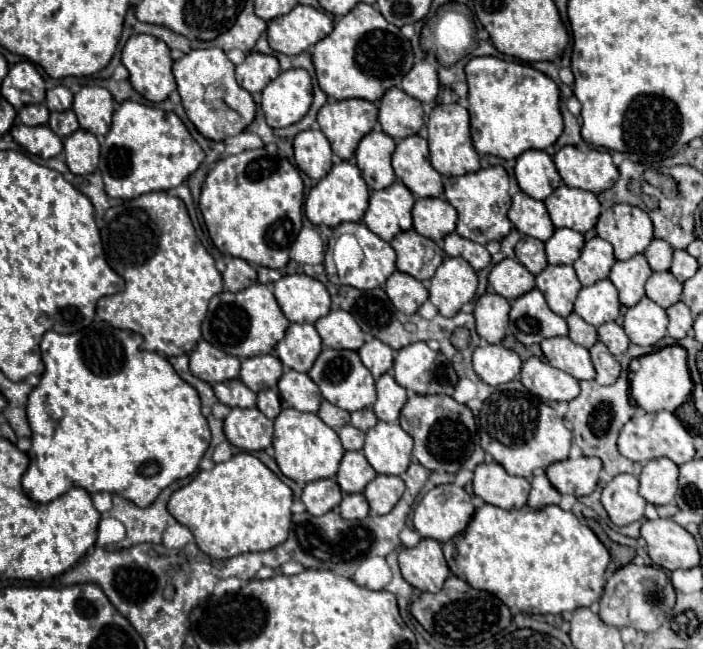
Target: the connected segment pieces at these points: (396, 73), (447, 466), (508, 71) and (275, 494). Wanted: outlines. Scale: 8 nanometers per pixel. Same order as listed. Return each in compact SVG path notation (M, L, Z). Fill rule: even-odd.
M359 3L343 15L335 29L313 45L311 59L321 91L335 99L367 99L379 101L385 89L399 85L403 75L413 65L411 43L401 37L399 27L385 21L385 17L371 5Z
M411 393L399 425L413 437L413 455L429 471L455 473L469 459L475 447L475 417L467 405L457 403L449 395L417 395Z
M473 57L465 65L469 85L469 115L471 115L471 139L481 155L495 155L501 159L515 159L527 149L547 149L563 133L563 119L559 111L559 87L553 79L533 69L527 63L503 61L499 57Z
M241 451L233 455L229 461L217 463L209 471L199 471L189 485L181 487L171 495L167 509L181 525L189 527L197 547L203 553L207 553L211 559L229 559L239 553L269 551L275 545L281 545L287 539L291 525L291 503L293 503L291 489L257 457Z

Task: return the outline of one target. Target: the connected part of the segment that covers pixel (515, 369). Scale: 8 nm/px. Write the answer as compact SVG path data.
M481 343L473 353L475 373L489 385L501 385L517 379L521 371L521 359L515 351L503 345Z

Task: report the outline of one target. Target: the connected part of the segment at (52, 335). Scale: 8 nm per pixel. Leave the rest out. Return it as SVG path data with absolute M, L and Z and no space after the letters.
M95 319L91 323L91 327L83 333L69 333L69 335L61 335L55 331L47 331L41 339L41 357L45 363L45 373L41 375L39 385L29 393L29 401L27 401L27 419L29 419L29 427L31 427L31 453L29 455L29 467L21 477L21 485L23 491L37 503L49 503L57 497L61 497L63 493L67 493L71 487L81 487L89 493L97 493L97 491L107 491L107 493L117 493L129 501L133 501L137 507L149 507L155 497L173 481L183 479L191 473L197 471L199 461L203 457L203 453L209 447L211 441L211 431L207 425L207 419L201 413L201 401L197 391L187 385L171 367L171 363L161 357L159 353L153 351L143 351L139 349L139 337L131 331L121 331L115 329L111 325L107 325L101 319Z

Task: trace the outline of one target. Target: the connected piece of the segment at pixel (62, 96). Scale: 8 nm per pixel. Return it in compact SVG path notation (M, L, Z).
M57 85L47 91L45 105L49 111L67 111L71 109L71 101L73 101L73 93L67 87Z

